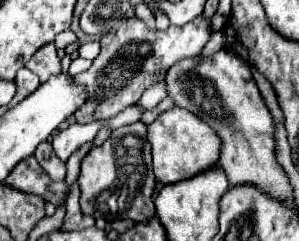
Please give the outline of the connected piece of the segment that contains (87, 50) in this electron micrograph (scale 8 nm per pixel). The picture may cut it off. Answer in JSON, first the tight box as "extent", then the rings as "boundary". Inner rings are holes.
{"extent":[78,41,100,60],"boundary":[[[89,41],[83,47],[79,47],[78,53],[82,58],[94,60],[100,52],[100,43],[97,41]]]}

